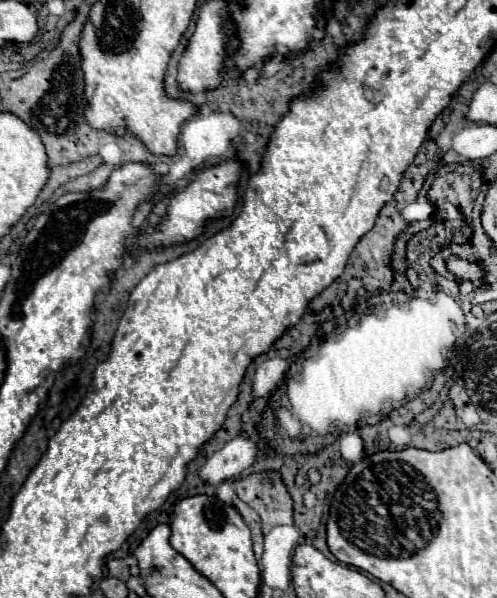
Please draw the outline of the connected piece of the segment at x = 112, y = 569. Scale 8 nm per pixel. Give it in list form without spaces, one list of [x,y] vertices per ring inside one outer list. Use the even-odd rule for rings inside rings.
[[[110,559],[110,561],[106,563],[106,567],[108,567],[108,573],[110,573],[112,577],[118,577],[120,581],[128,581],[130,571],[128,571],[128,565],[124,563],[124,559]]]

